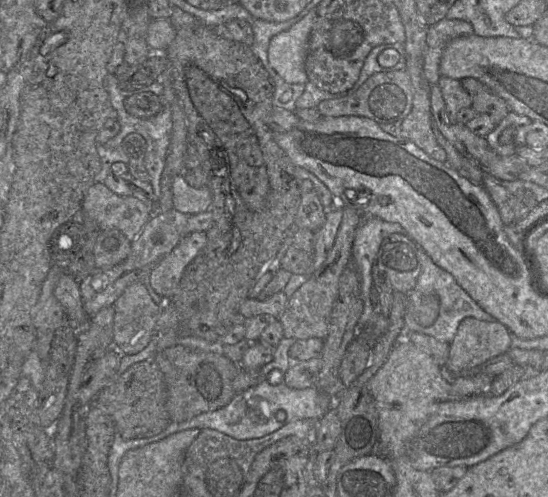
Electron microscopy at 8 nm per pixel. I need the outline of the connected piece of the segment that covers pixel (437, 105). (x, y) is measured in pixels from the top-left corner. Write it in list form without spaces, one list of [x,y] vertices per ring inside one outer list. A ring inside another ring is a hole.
[[[438,84],[430,85],[430,99],[432,119],[435,121],[439,131],[443,133],[458,152],[471,158],[485,173],[501,181],[515,181],[520,173],[529,168],[527,162],[516,154],[512,156],[498,155],[491,149],[485,137],[476,135],[467,125],[461,123],[451,124],[448,121],[446,103]]]

